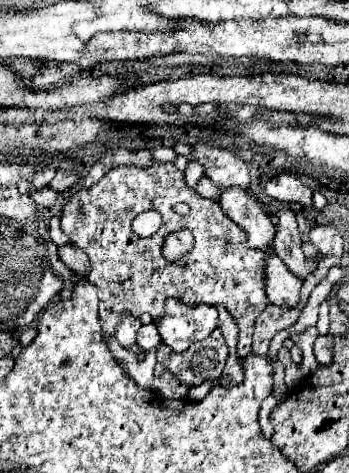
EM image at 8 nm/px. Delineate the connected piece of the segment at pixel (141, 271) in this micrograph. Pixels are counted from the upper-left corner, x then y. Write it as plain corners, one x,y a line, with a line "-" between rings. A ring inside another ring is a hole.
155,159
149,167
119,165
109,169
93,187
77,191
67,201
61,215
61,229
69,235
75,247
89,255
91,273
87,279
99,289
99,315
107,335
115,333
123,313
149,313
153,319
159,319
161,307
169,297
189,305
225,305
239,327
239,359
243,361
251,353
255,319
267,307
263,287
263,249
247,247
247,233
221,213
217,201
197,195
173,163
-
175,203
187,203
191,213
177,215
173,211
-
147,209
159,211
163,215
163,225
153,237
141,239
131,231
131,221
-
179,229
191,229
195,247
181,261
171,265
161,255
161,247
165,237

